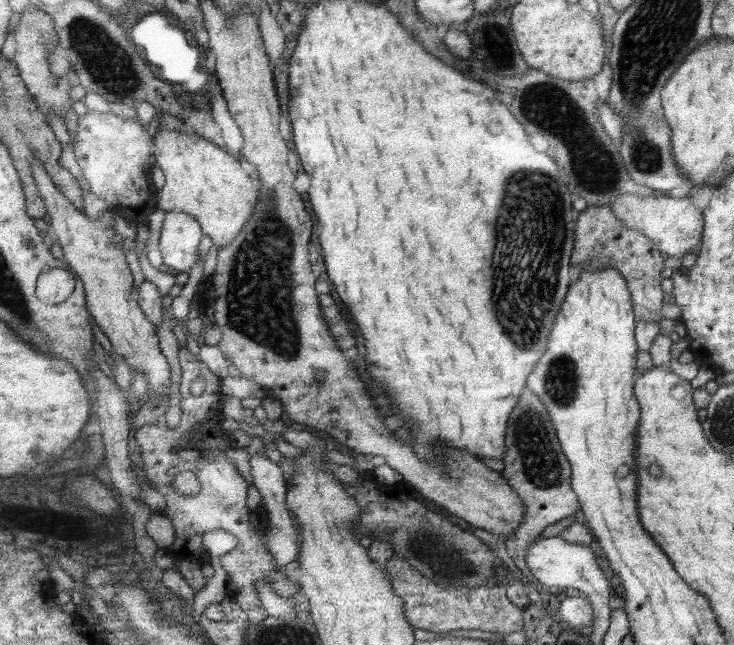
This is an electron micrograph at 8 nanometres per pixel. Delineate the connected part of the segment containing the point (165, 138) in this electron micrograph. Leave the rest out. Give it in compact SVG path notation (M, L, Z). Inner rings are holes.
M158 130L153 137L153 154L156 166L164 175L164 185L156 191L157 207L190 214L200 224L202 234L209 236L211 244L217 248L236 240L248 224L260 197L260 190L253 186L253 180L239 168L239 160L190 130L183 134Z

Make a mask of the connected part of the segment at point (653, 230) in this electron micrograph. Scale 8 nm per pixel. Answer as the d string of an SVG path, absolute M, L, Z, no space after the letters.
M625 194L618 198L609 207L616 217L639 233L643 233L657 249L671 258L681 258L686 252L694 252L699 248L702 237L702 212L696 209L691 200L685 196L675 200L667 196L633 196Z

